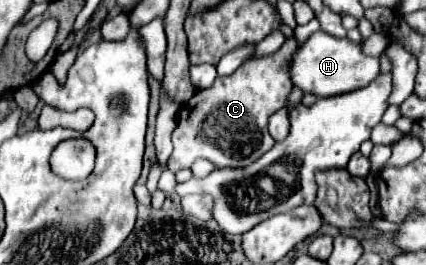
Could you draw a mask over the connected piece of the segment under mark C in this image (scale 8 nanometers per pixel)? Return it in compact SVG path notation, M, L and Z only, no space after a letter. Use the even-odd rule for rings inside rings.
M285 39L279 51L249 59L229 77L217 77L209 89L197 91L191 101L179 109L177 127L173 131L173 153L183 159L183 171L175 173L177 181L191 179L189 167L195 159L207 159L219 169L247 167L247 163L253 163L275 145L267 131L267 119L285 107L287 95L293 89L291 77L287 75L287 61L295 49L297 39Z

